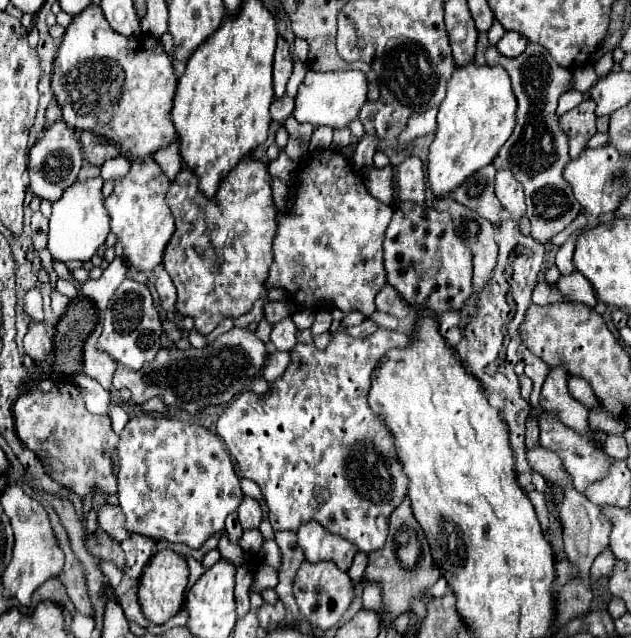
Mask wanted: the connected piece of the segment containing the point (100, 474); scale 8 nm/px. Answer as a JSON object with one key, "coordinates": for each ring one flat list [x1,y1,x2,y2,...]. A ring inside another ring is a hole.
{"coordinates":[[72,382,56,384,48,394,42,394,36,386,28,388,16,404,16,432,20,440,36,452,46,472,64,488,70,488,80,498,90,492,108,496,116,494,116,476,114,476,114,444,118,444,118,434,112,430,108,416,96,416,86,410,84,400,78,394,78,388]]}

